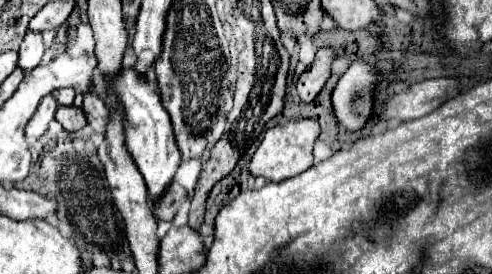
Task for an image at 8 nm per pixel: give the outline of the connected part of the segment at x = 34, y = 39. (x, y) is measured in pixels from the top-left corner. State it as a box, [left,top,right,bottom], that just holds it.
[16,32,44,72]

